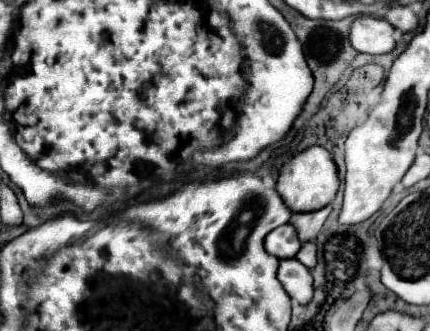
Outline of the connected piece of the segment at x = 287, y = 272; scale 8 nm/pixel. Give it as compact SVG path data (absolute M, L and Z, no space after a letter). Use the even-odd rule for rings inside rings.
M296 259L280 261L278 281L282 283L284 291L288 293L294 305L306 305L306 301L312 299L312 275L308 269L304 269L300 261Z

